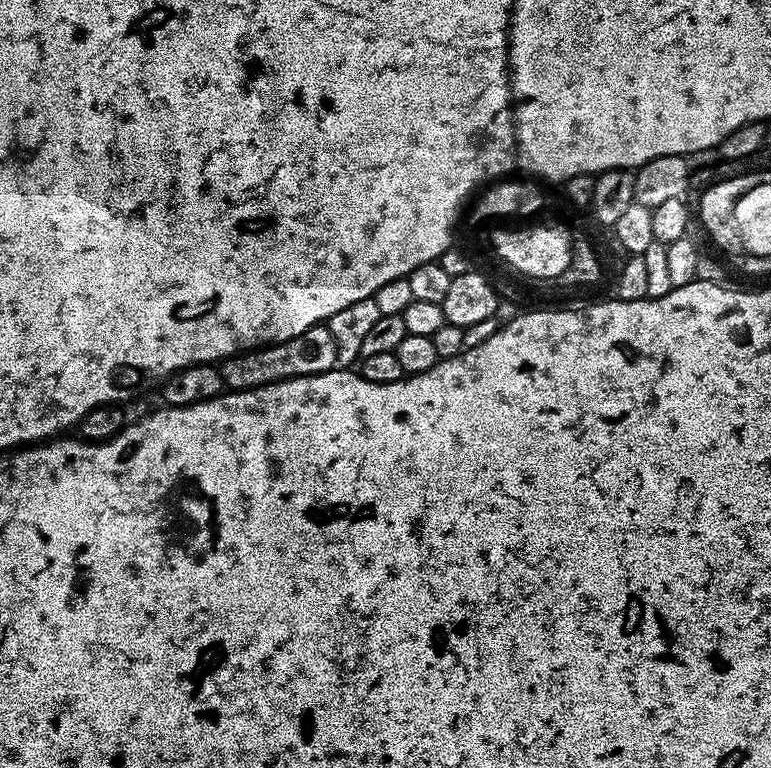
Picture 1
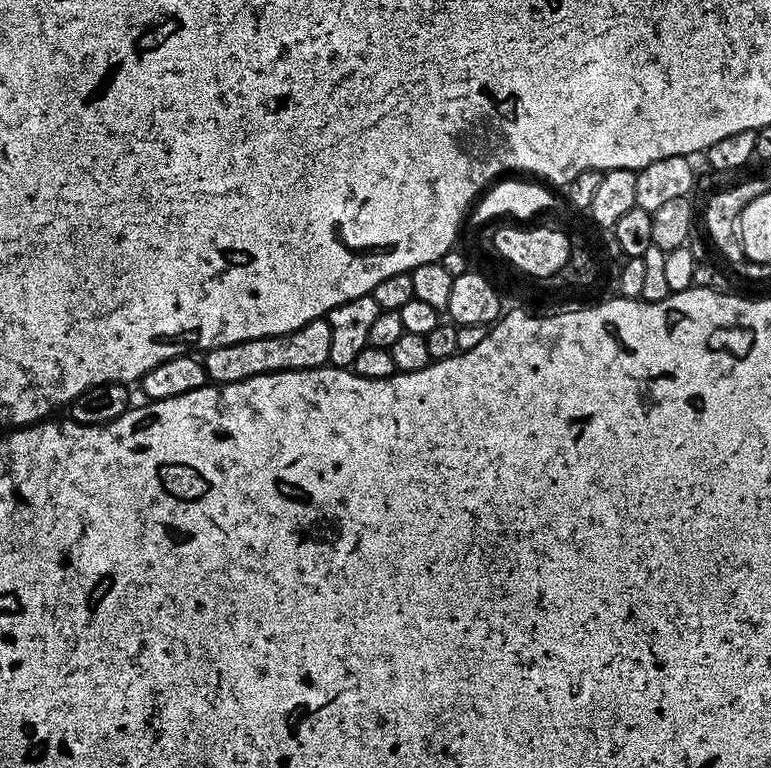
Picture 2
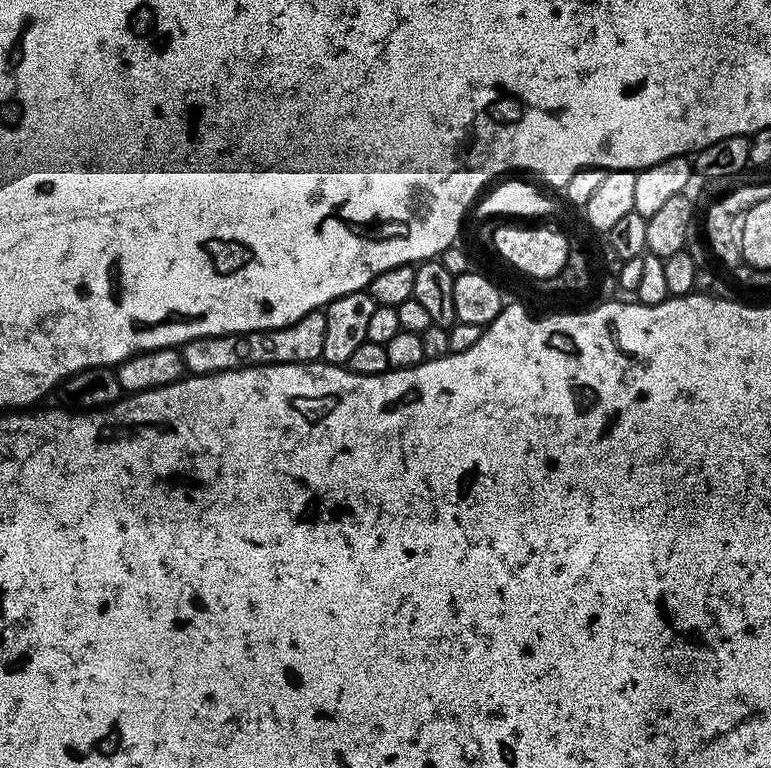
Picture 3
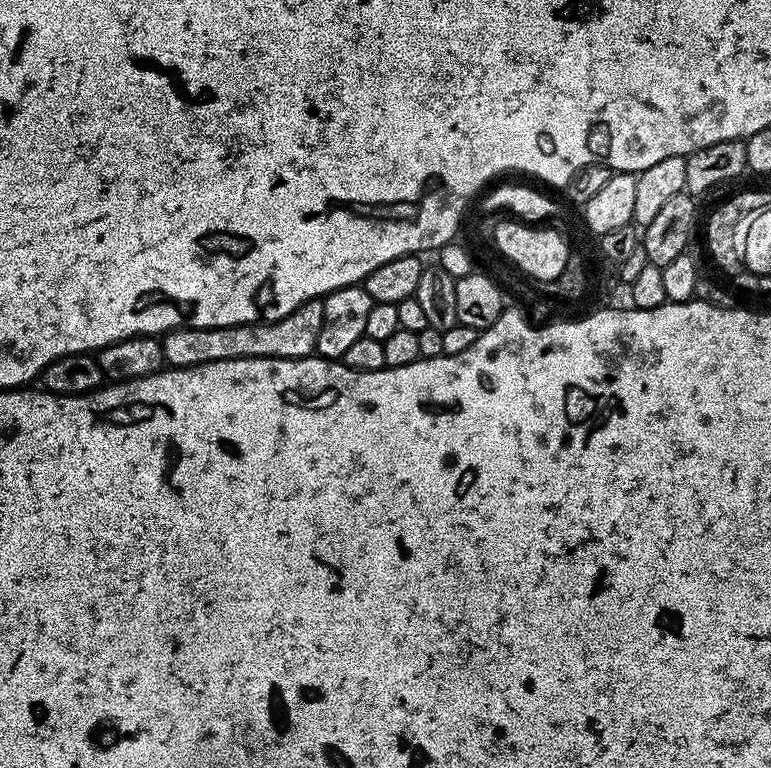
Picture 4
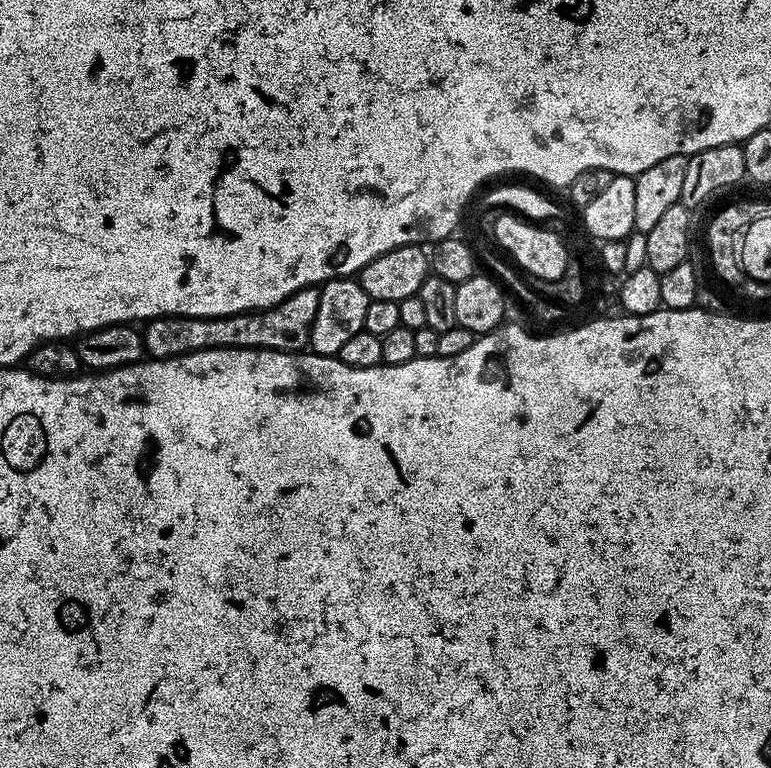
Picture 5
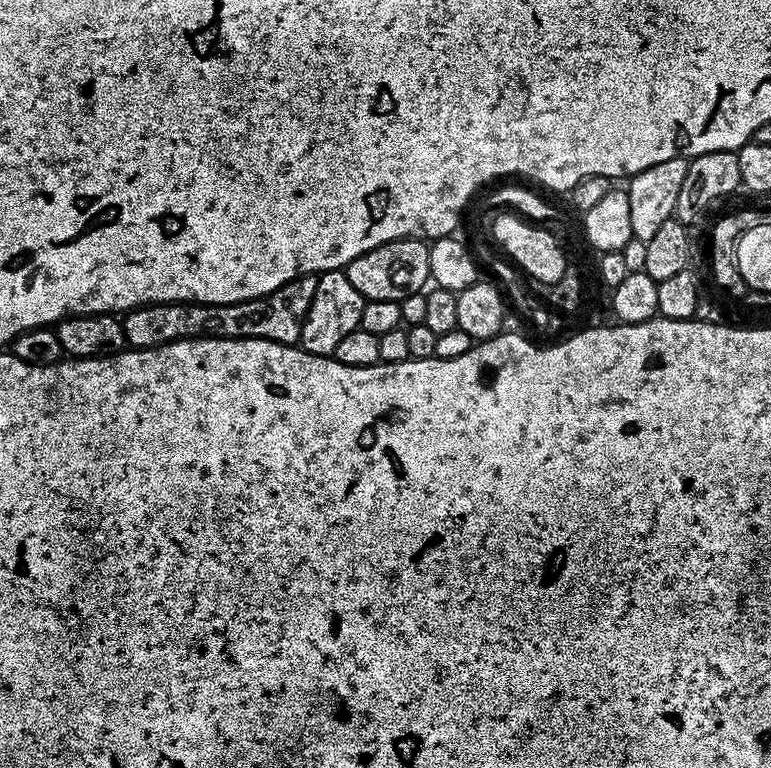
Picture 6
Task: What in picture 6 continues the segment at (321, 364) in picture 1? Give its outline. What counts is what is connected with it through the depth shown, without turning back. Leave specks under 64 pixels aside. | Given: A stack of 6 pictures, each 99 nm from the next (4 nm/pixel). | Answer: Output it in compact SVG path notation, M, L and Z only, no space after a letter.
M299 276L286 286L278 286L262 298L250 298L246 302L229 304L143 304L141 308L132 308L123 313L124 338L128 348L157 348L175 340L196 340L199 336L214 338L262 338L279 344L299 345L302 334L302 322L314 302L314 290L318 290L316 276Z

